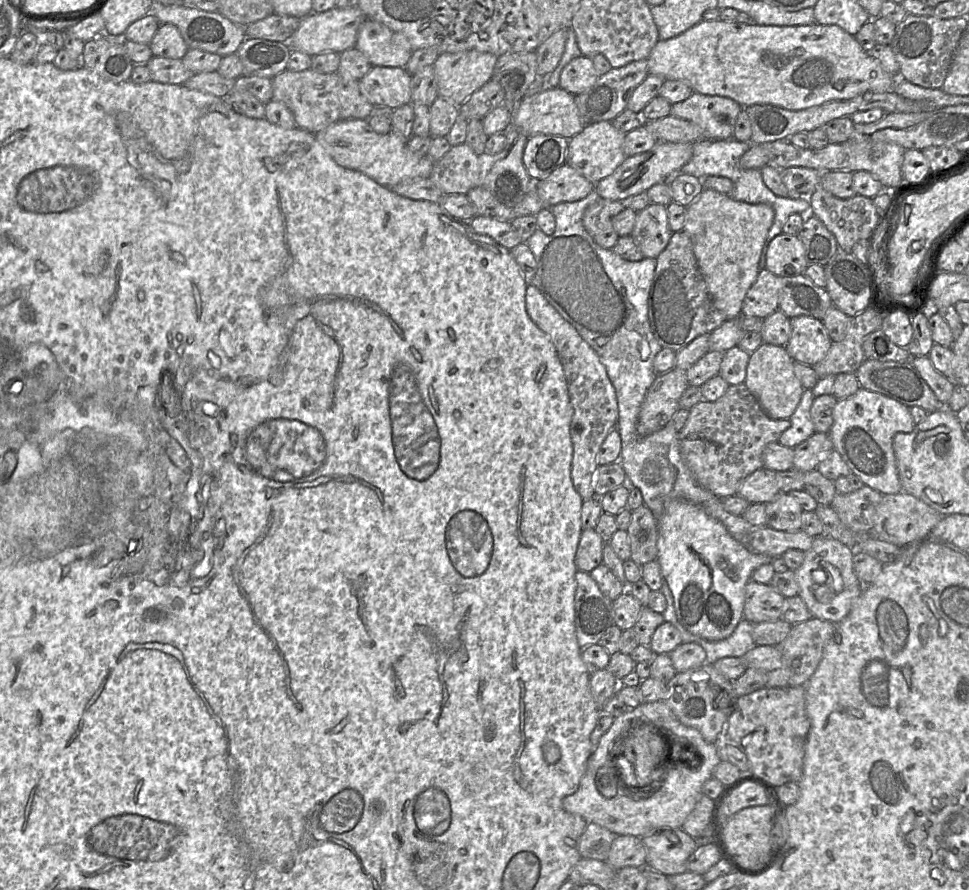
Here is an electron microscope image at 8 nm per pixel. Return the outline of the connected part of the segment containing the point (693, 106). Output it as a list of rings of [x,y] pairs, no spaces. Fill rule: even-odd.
[[[693,92],[686,100],[672,104],[671,115],[698,125],[707,139],[728,140],[742,109],[733,99]]]

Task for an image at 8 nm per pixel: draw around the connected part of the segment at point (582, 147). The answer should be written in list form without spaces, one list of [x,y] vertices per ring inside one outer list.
[[[612,121],[588,123],[581,132],[568,140],[566,163],[596,185],[611,175],[627,158],[623,151],[625,134],[619,131]]]

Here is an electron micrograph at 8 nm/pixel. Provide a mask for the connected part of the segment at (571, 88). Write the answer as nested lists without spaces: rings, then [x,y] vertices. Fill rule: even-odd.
[[[581,55],[563,68],[559,87],[575,96],[590,89],[599,76],[591,57]]]

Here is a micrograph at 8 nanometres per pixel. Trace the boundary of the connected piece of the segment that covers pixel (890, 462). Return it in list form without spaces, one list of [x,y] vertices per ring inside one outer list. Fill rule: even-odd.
[[[860,387],[853,395],[839,399],[833,411],[833,425],[829,436],[834,450],[839,452],[852,472],[867,486],[881,494],[897,494],[902,491],[893,439],[899,432],[910,433],[916,424],[911,407],[887,395]]]

